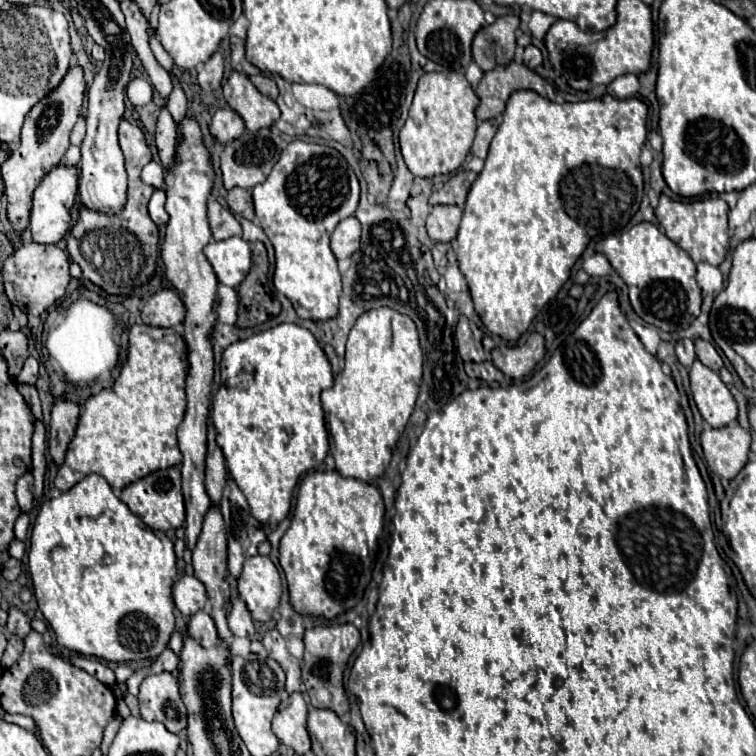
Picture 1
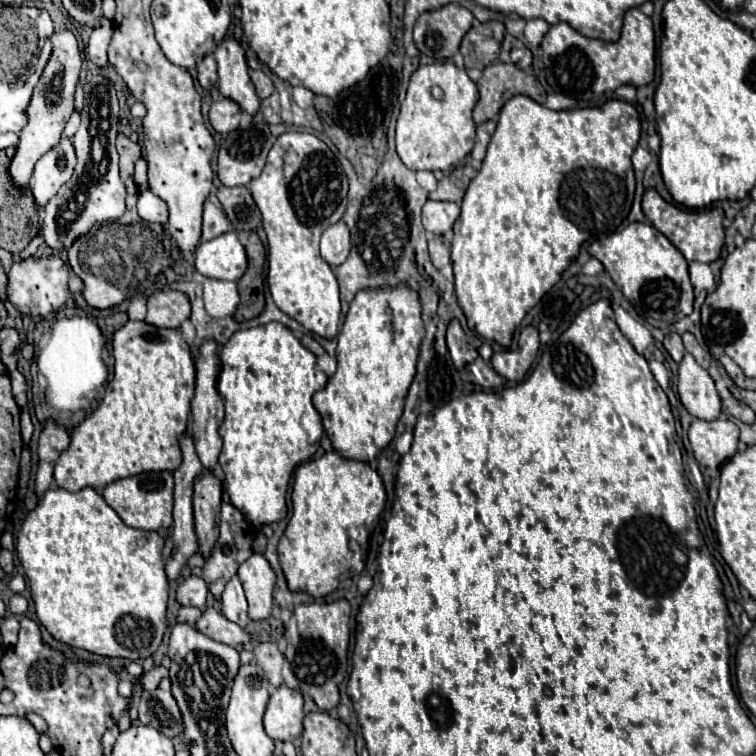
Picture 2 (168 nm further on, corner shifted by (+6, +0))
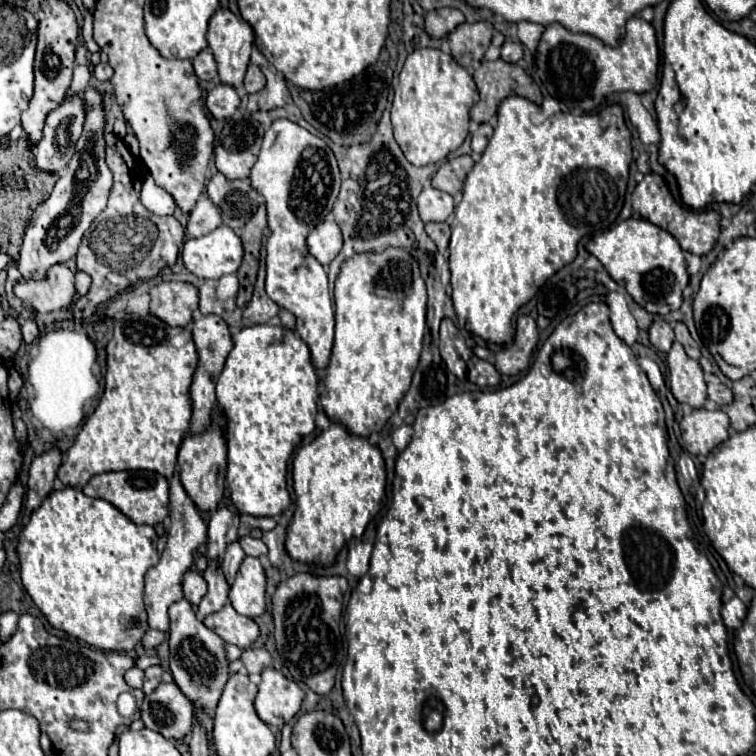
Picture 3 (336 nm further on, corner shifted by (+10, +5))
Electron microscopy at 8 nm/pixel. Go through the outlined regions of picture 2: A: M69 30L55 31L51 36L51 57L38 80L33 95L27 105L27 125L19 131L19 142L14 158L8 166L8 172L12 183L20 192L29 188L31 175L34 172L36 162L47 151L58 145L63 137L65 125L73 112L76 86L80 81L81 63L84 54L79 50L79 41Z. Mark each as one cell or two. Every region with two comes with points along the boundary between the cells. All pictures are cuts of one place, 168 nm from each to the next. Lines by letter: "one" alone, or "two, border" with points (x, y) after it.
A: one

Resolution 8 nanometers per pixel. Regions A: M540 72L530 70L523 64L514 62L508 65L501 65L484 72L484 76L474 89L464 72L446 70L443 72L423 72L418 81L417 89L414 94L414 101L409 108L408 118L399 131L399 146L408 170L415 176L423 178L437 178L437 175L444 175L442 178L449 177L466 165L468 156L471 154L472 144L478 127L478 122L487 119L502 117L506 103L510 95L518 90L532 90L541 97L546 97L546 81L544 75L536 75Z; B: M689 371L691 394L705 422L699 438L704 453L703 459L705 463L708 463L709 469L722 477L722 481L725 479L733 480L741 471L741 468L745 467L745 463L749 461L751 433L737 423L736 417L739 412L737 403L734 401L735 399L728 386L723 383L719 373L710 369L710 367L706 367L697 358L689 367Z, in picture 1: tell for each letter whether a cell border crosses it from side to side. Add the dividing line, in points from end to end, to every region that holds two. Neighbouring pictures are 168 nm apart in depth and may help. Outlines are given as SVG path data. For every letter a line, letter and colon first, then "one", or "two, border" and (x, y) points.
A: two, border (475, 89), (474, 92), (478, 97), (478, 104), (475, 108), (474, 116), (478, 121)
B: two, border (735, 421), (720, 427), (705, 423)

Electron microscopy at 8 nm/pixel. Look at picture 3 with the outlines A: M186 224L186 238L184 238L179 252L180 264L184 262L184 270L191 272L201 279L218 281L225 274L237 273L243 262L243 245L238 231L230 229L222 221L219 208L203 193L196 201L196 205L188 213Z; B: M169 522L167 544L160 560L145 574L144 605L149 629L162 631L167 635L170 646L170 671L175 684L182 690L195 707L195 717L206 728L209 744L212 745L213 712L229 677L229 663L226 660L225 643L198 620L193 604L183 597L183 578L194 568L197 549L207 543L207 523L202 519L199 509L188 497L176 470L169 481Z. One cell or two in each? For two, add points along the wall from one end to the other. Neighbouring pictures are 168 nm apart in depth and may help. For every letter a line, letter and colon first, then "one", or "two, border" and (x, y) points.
A: two, border (223, 223), (204, 235), (188, 237)
B: two, border (183, 597), (177, 599), (167, 609), (168, 628), (166, 633)

